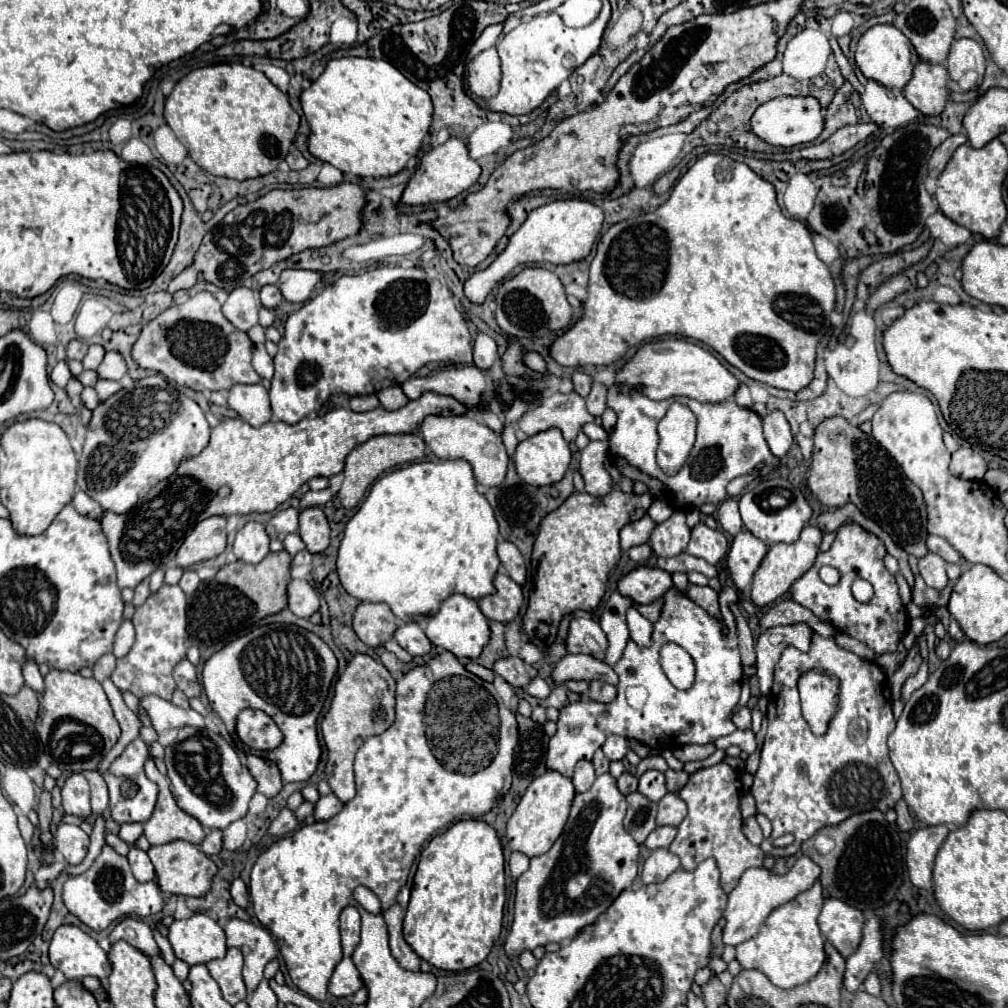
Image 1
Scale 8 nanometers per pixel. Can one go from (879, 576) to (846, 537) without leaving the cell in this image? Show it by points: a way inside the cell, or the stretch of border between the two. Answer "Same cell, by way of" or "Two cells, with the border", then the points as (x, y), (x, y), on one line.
Same cell, by way of (874, 573)

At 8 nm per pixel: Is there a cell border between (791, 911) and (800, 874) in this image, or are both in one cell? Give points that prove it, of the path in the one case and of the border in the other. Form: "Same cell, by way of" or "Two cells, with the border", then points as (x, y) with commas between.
Two cells, with the border (735, 947), (755, 937), (765, 919), (777, 907), (784, 905), (787, 901), (791, 901), (799, 893), (807, 891), (816, 880), (820, 880)

